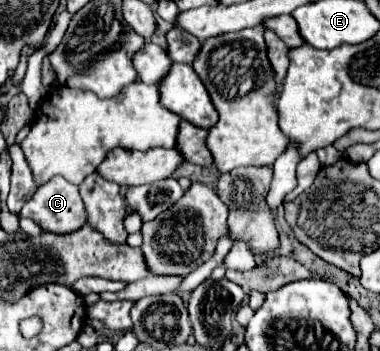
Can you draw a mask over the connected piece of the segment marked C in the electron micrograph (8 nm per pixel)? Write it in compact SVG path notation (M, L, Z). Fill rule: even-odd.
M54 176L42 184L34 196L20 210L22 216L32 218L42 230L66 234L86 224L84 204L78 194L78 186L70 184L62 176Z

